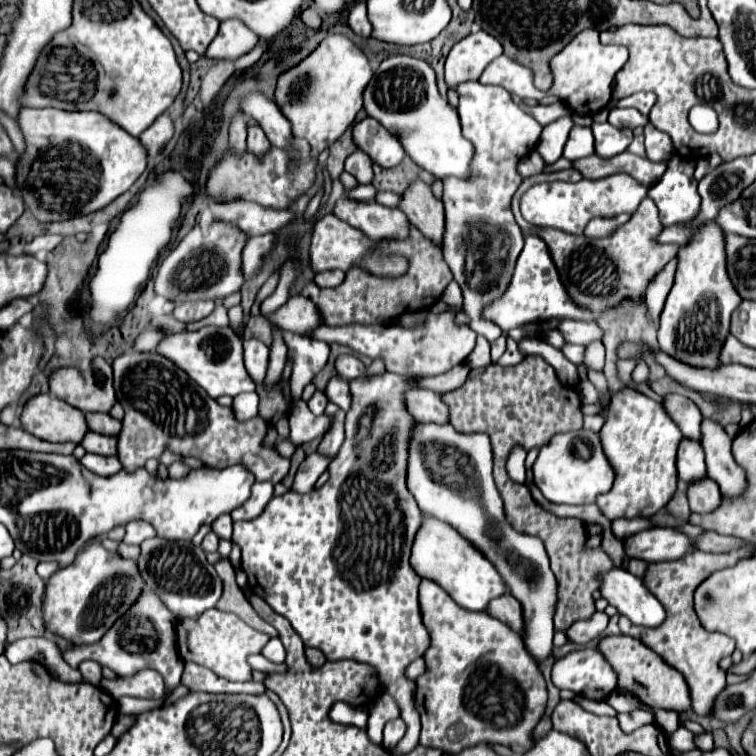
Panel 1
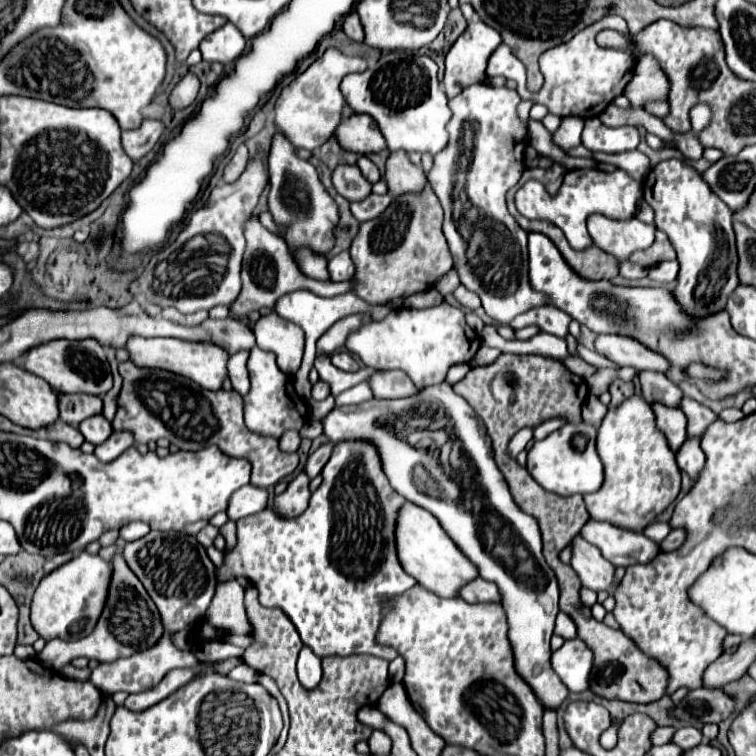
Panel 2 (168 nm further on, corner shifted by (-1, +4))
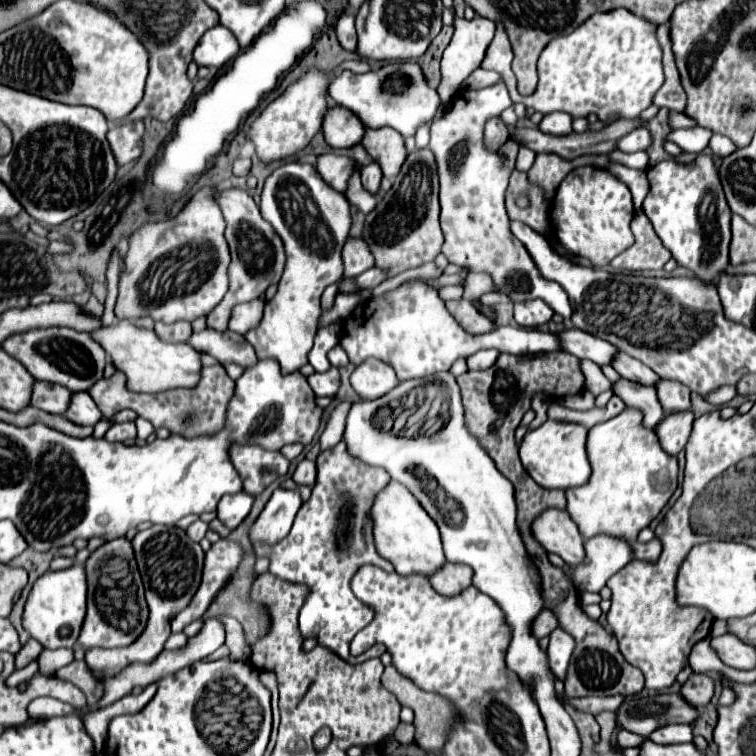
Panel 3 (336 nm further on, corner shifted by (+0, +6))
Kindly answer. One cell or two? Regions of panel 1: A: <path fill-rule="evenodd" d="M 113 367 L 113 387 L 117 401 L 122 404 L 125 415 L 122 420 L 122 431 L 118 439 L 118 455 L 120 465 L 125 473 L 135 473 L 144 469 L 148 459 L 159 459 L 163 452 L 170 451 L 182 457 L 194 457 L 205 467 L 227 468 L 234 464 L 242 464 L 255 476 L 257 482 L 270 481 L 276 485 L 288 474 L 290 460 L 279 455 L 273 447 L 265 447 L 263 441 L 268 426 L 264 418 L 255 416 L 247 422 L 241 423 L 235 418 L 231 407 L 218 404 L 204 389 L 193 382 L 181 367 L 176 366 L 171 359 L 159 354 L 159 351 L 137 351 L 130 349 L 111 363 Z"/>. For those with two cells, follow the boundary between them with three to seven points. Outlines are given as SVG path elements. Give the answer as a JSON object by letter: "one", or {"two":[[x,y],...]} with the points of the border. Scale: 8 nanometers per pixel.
{"A":"one"}

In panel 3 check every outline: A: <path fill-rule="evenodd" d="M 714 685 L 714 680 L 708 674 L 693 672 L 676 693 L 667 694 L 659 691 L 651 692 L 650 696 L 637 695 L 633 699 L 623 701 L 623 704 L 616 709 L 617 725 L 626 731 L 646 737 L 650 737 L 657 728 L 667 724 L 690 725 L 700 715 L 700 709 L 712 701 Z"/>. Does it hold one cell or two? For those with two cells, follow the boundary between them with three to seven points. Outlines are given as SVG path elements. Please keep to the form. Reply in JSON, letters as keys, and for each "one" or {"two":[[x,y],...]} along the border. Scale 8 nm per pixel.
{"A":{"two":[[680,690],[680,693],[699,709]]}}

